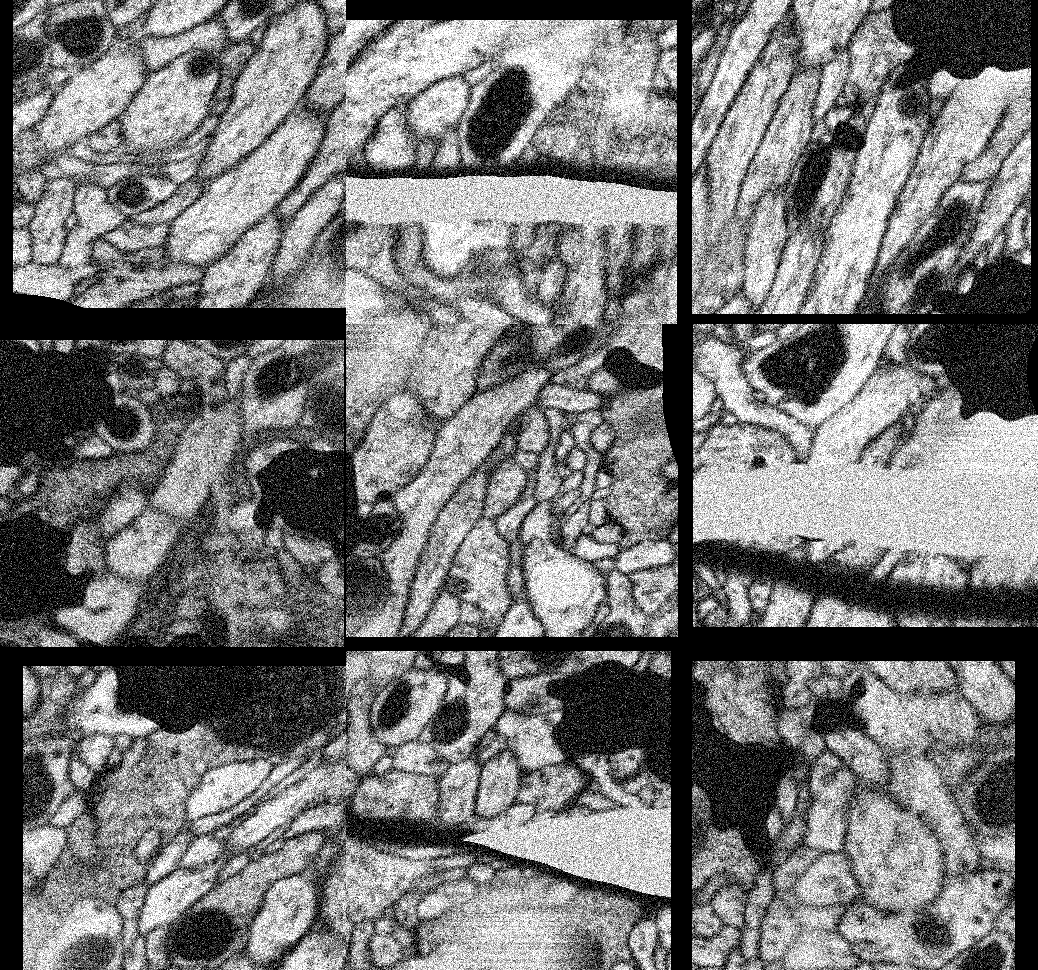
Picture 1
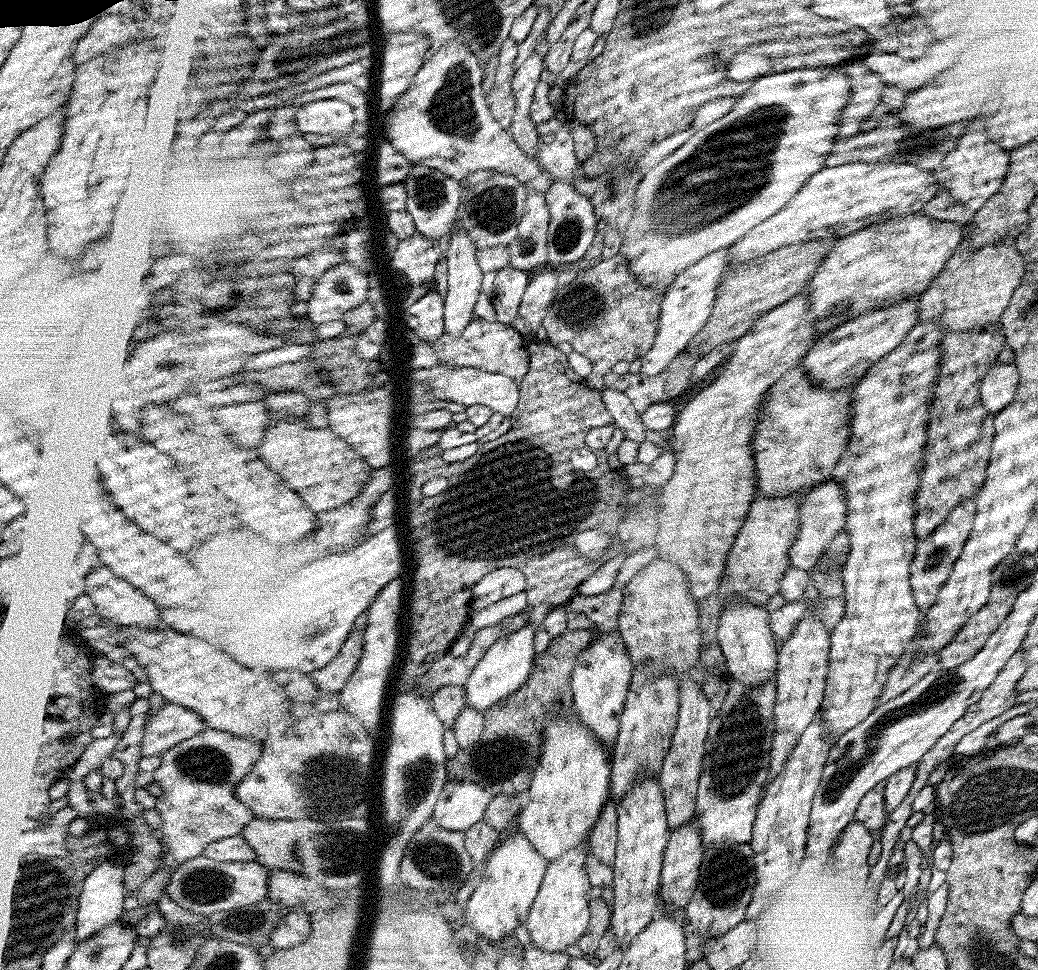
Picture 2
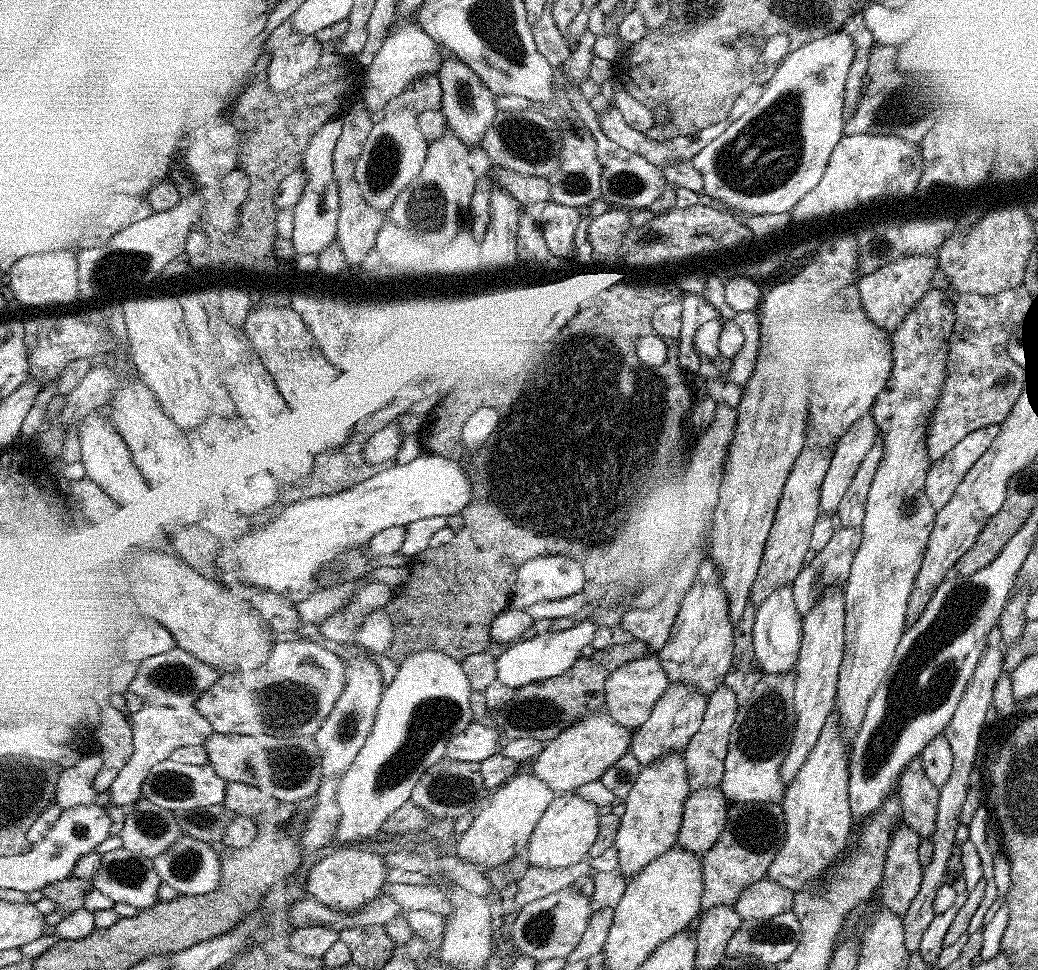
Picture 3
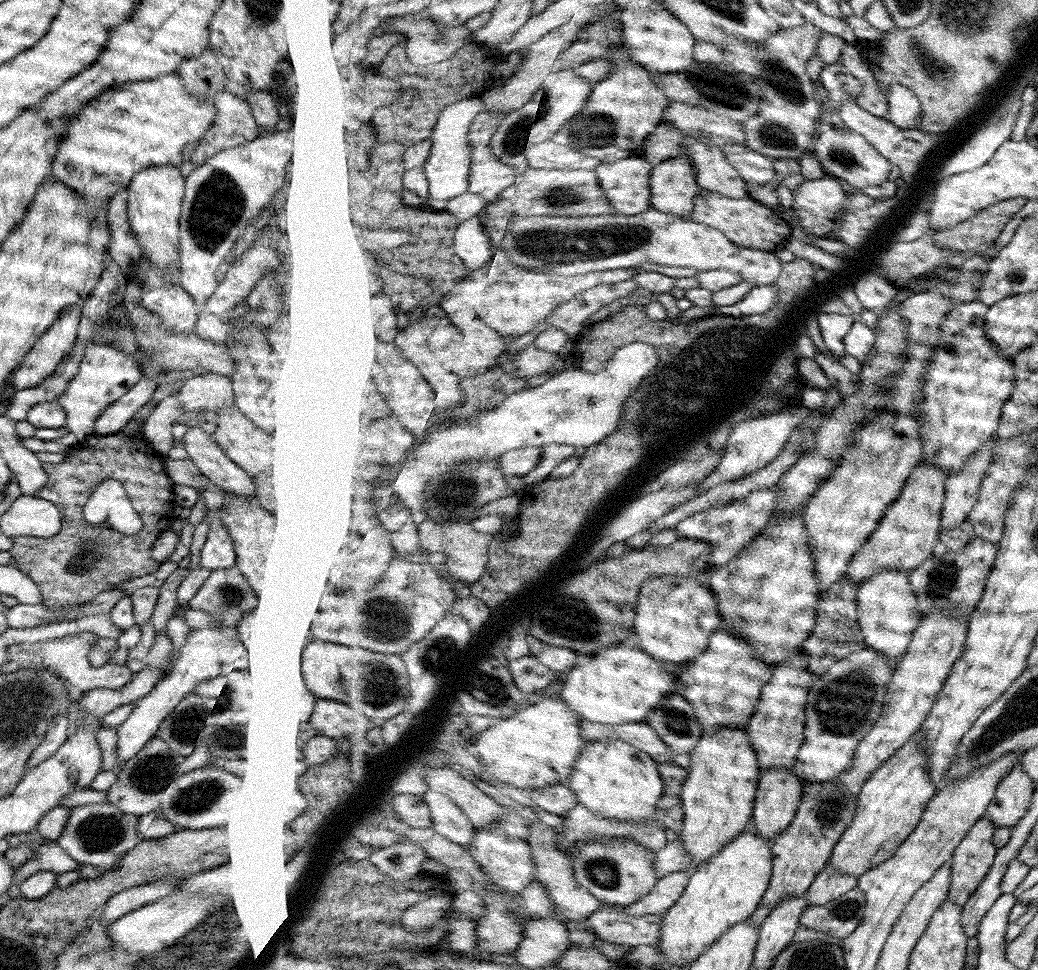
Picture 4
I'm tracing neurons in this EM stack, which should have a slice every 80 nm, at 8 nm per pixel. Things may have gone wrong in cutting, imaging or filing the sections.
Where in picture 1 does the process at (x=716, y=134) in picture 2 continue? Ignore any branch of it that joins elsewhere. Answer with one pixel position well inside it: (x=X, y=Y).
(x=835, y=353)

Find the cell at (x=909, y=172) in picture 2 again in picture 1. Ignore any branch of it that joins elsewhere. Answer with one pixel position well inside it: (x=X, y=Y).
(x=838, y=445)

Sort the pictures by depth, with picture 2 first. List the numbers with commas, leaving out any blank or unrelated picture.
2, 3, 4, 1

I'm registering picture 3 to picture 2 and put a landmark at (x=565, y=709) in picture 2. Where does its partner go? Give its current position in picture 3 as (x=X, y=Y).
(x=599, y=697)

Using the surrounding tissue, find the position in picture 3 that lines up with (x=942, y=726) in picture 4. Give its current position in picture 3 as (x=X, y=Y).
(x=840, y=735)

